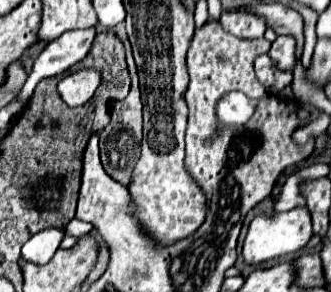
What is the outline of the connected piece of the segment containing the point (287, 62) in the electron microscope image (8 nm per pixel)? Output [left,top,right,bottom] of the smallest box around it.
[269,35,295,71]

